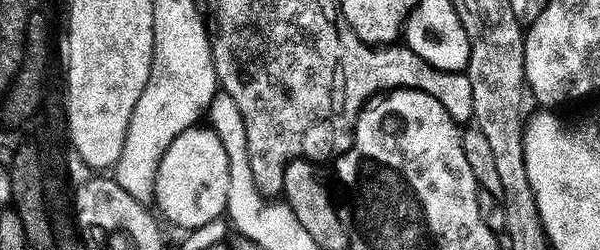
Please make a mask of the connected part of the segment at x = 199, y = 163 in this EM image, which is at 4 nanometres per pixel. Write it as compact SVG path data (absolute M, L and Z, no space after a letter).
M203 123L181 131L181 135L169 143L165 155L161 155L155 176L153 205L162 220L172 221L183 231L190 231L224 216L228 199L229 155L225 155L221 139Z

